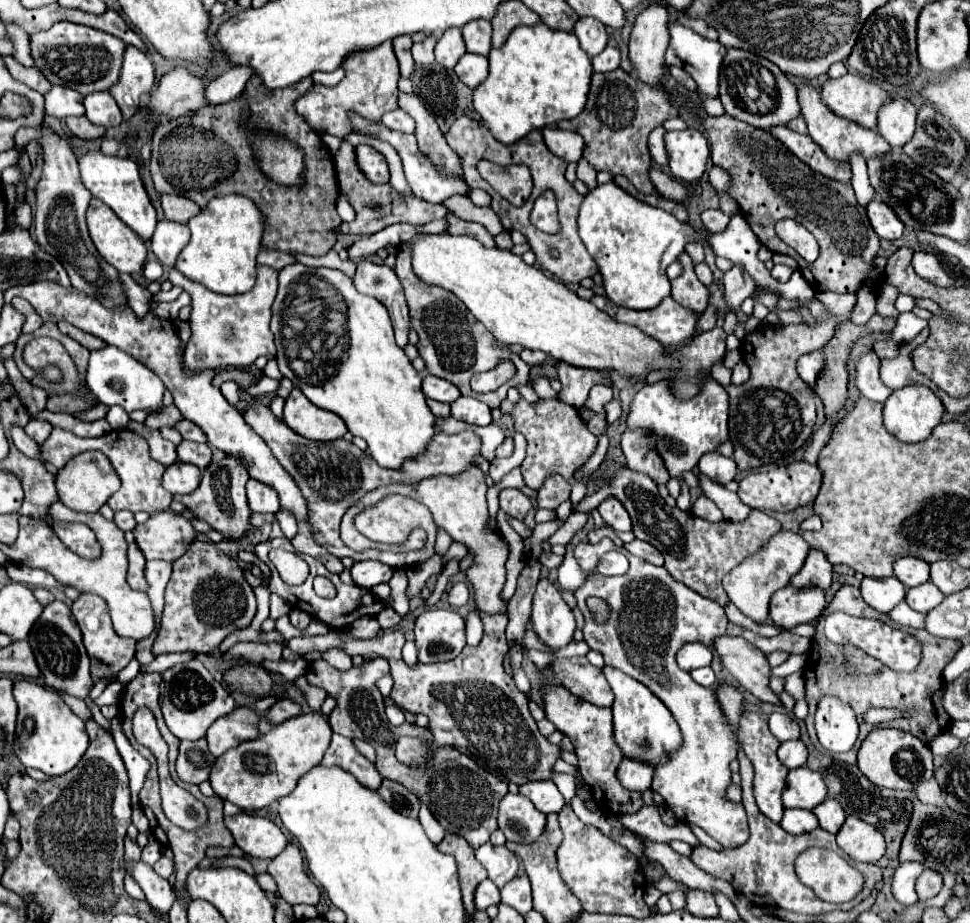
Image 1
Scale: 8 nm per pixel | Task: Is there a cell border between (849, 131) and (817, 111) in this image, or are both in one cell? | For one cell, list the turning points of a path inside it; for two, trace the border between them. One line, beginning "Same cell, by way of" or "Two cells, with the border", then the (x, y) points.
Same cell, by way of (828, 129)

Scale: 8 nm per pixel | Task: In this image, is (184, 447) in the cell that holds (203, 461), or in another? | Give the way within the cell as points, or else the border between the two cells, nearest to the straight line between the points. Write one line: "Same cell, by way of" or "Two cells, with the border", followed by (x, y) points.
Same cell, by way of (186, 450)

